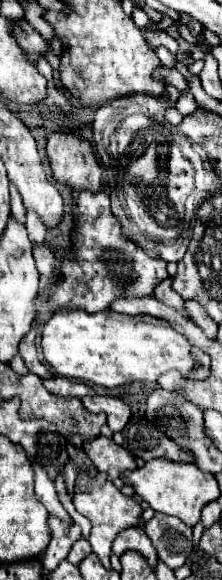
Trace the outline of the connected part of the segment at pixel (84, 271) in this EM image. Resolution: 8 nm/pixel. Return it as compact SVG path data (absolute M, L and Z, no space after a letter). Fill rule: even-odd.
M101 189L97 193L81 191L77 197L77 205L79 205L79 223L77 223L77 235L75 235L77 241L70 243L68 249L61 255L63 259L61 275L64 279L61 279L61 284L55 287L51 295L53 311L63 307L85 309L89 313L105 311L109 309L109 303L117 297L151 295L153 287L165 277L169 277L165 271L167 263L163 259L149 257L141 247L125 239L125 235L121 233L119 221L113 217L109 209L107 189ZM72 252L78 271L68 270Z

